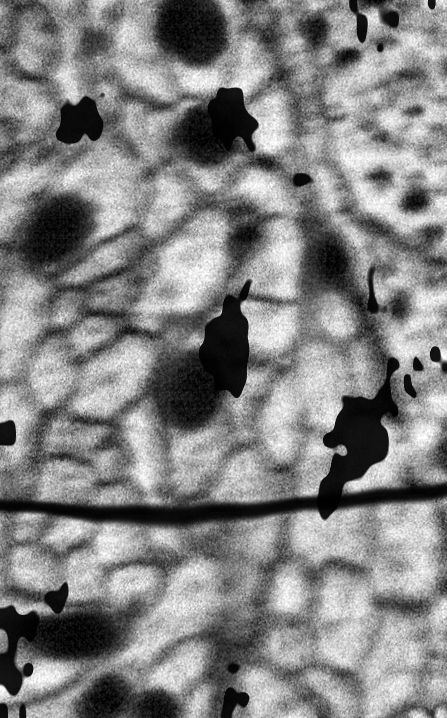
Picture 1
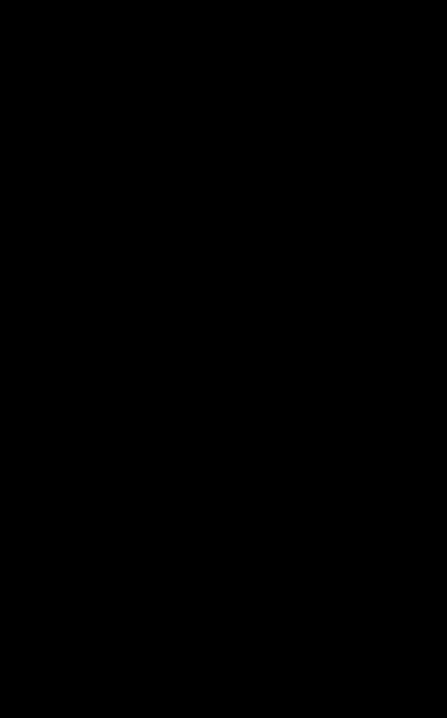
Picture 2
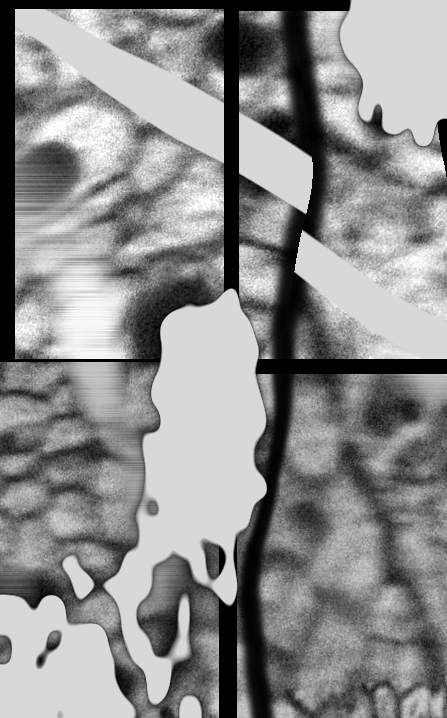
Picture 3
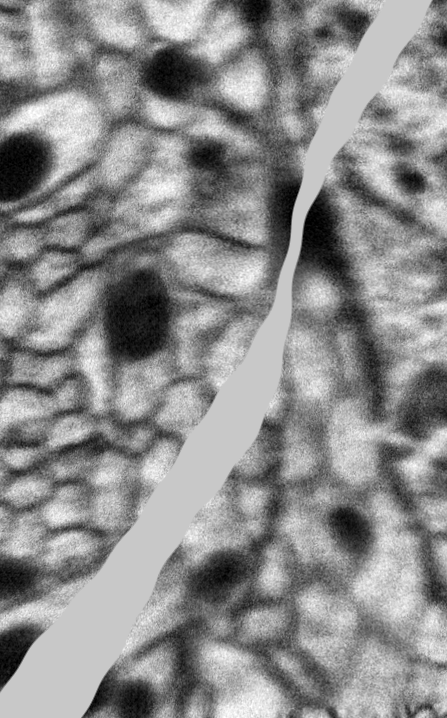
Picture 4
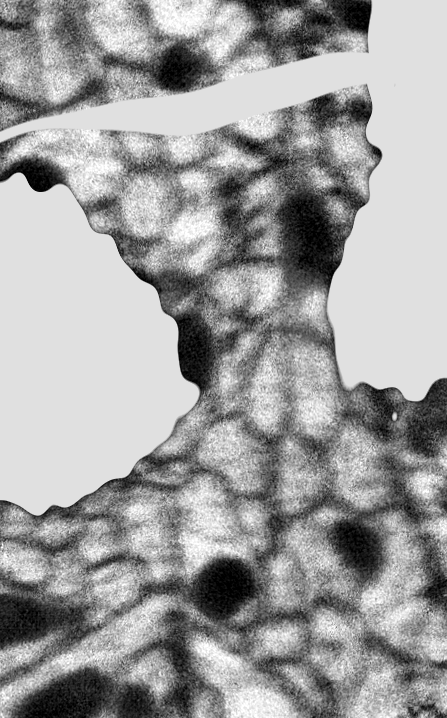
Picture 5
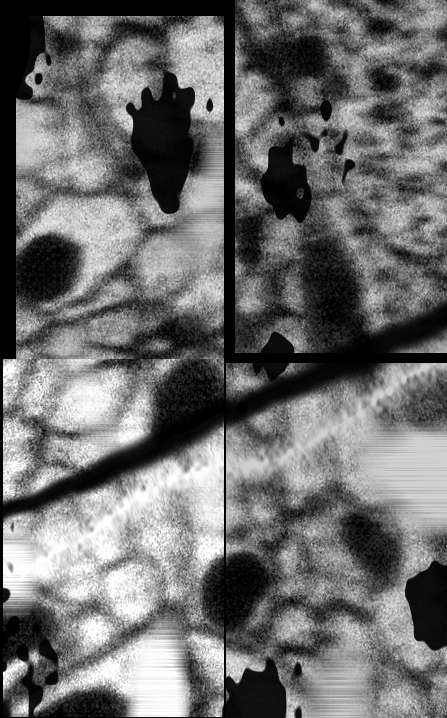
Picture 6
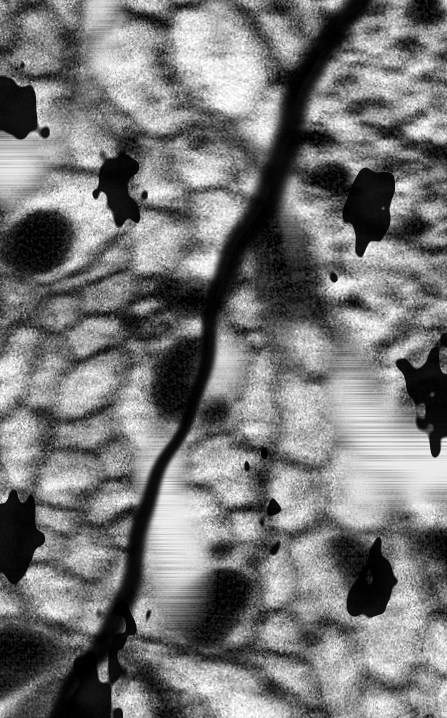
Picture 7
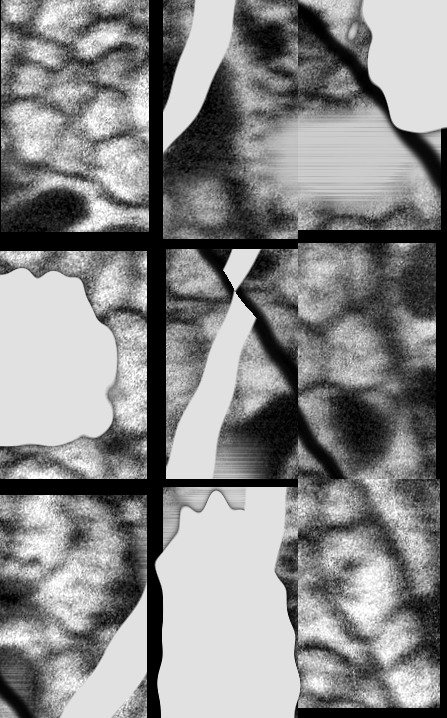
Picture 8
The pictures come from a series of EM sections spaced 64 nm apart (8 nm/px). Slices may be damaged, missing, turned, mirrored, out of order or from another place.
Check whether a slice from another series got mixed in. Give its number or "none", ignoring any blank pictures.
none

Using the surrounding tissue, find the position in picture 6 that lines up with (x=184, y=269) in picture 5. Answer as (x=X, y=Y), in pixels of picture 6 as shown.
(x=209, y=323)

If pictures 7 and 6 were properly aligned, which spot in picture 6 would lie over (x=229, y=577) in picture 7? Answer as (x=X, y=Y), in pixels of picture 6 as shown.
(x=245, y=562)

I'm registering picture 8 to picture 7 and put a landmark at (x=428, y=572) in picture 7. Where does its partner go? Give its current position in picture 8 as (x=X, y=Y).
(x=424, y=426)

